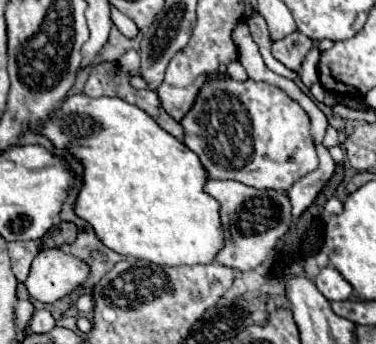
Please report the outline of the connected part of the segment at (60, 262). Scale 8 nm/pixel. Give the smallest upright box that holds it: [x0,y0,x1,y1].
[25,248,87,302]

